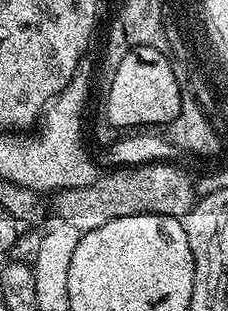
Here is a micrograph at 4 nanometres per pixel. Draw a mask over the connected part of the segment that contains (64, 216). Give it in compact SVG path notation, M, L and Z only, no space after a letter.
M153 163L116 167L105 175L97 176L86 187L61 189L51 198L50 209L61 221L68 221L78 231L88 233L110 219L122 219L126 215L139 213L157 213L167 217L184 218L190 212L198 198L193 178L187 177L176 163Z

